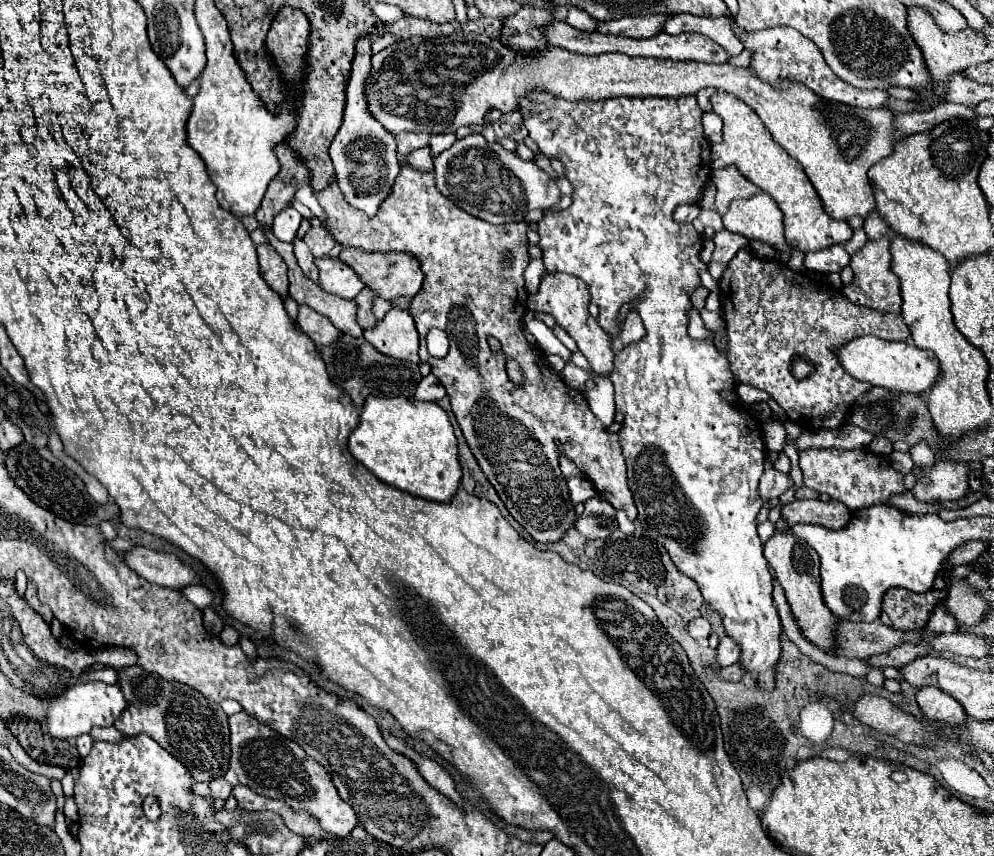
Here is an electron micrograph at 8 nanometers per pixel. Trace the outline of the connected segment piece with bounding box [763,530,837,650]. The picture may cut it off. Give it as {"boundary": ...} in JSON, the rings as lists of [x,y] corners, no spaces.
{"boundary":[[[791,530],[787,532],[775,532],[763,546],[763,554],[767,558],[767,562],[771,564],[771,568],[777,574],[779,584],[785,590],[787,602],[791,606],[793,616],[799,620],[799,628],[803,630],[803,636],[819,646],[821,650],[835,650],[835,640],[831,640],[831,636],[835,634],[835,616],[831,614],[831,610],[823,604],[821,598],[821,588],[819,588],[819,556],[817,552],[805,544],[803,540],[799,540],[795,534],[791,534]]]}

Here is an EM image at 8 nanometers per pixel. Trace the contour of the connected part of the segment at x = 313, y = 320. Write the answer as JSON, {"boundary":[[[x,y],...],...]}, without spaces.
{"boundary":[[[305,304],[299,306],[297,324],[315,344],[331,344],[339,336],[339,330],[325,316],[321,316],[319,312],[315,312]]]}

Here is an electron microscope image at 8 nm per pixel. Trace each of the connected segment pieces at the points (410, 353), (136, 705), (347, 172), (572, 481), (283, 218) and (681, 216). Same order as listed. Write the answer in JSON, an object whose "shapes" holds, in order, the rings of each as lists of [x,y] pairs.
{"shapes":[[[[391,308],[387,316],[373,328],[363,330],[363,338],[381,354],[397,360],[419,364],[419,336],[411,314],[403,308]]],[[[141,666],[115,668],[115,672],[117,684],[127,700],[127,708],[115,720],[115,728],[123,736],[151,736],[179,762],[187,764],[197,782],[209,782],[215,780],[215,776],[223,776],[227,772],[231,760],[229,724],[227,714],[219,704],[209,702],[187,684],[167,682],[159,674],[147,672]]],[[[359,40],[359,48],[355,52],[353,60],[353,72],[347,86],[347,106],[343,124],[331,142],[329,156],[333,160],[333,168],[337,174],[339,190],[343,192],[345,200],[357,208],[363,210],[367,216],[375,216],[381,202],[391,194],[393,182],[399,176],[401,164],[397,160],[397,144],[395,136],[379,124],[371,112],[367,110],[367,98],[365,98],[365,80],[371,74],[371,40]]],[[[571,476],[567,478],[567,486],[569,486],[569,498],[573,504],[585,502],[587,498],[595,496],[593,484],[589,480],[585,480],[585,476]]],[[[287,206],[285,210],[281,210],[281,212],[275,216],[273,234],[275,234],[279,240],[283,240],[283,242],[293,242],[295,232],[297,232],[301,220],[303,220],[301,214],[299,214],[295,208]]],[[[687,204],[687,206],[679,206],[675,210],[675,220],[679,222],[693,222],[699,216],[701,208],[697,204]]]]}

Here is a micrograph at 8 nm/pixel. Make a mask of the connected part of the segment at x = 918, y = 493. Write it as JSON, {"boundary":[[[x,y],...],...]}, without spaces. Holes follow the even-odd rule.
{"boundary":[[[937,460],[933,468],[923,466],[923,470],[917,476],[913,494],[917,500],[943,508],[945,502],[967,496],[967,492],[969,492],[967,474],[969,474],[967,464],[939,464],[939,460]],[[921,476],[927,476],[931,480],[931,484],[923,486]]]}

